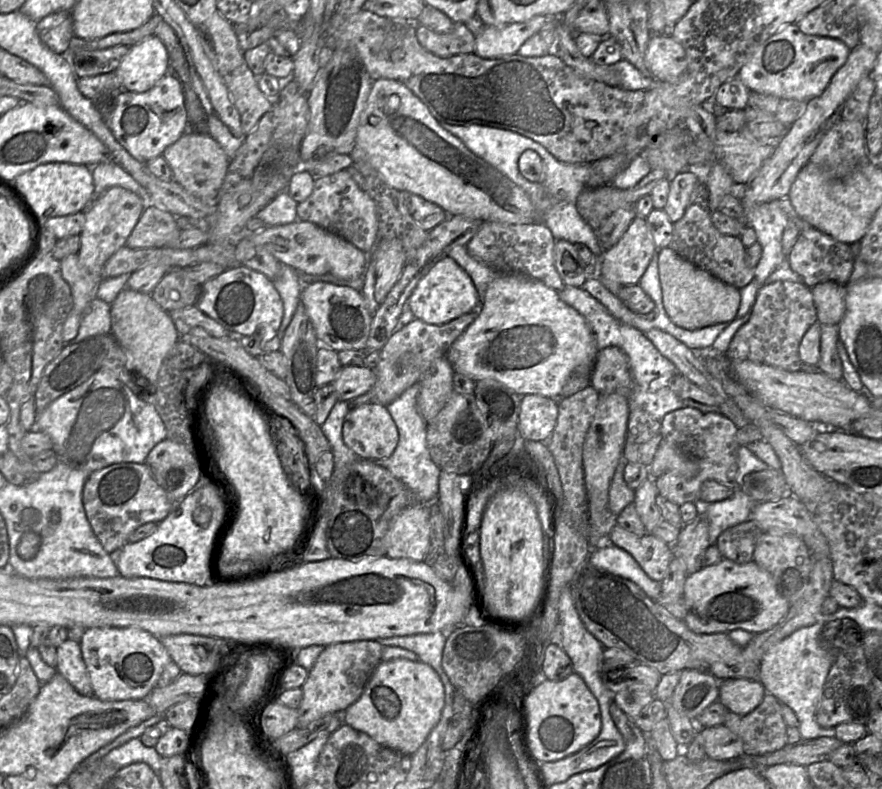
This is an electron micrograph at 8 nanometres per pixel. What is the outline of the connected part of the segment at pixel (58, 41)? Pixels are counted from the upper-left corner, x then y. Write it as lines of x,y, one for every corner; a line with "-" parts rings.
60,11
37,22
36,29
41,41
53,52
63,54
74,36
71,11

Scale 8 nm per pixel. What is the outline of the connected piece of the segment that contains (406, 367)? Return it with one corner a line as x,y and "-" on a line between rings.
472,311
441,325
427,324
415,318
406,326
398,329
380,351
380,360
374,369
376,374
374,386
367,393
350,401
350,408
362,404
387,406
393,402
405,390
417,383
435,360
446,357
453,342
478,316
477,311

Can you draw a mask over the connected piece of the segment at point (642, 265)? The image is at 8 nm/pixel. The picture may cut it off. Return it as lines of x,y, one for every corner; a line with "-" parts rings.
636,216
618,243
602,252
600,277
620,286
638,284
656,250
646,218

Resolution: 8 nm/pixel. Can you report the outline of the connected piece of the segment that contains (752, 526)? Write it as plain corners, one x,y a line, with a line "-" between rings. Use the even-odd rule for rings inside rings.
749,519
721,533
715,545
724,558
746,564
754,561
756,544
763,534
760,525

